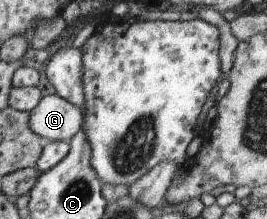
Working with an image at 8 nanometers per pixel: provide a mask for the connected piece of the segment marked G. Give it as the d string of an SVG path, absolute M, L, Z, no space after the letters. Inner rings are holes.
M56 93L44 94L28 117L29 130L46 142L68 142L82 125L81 110Z

